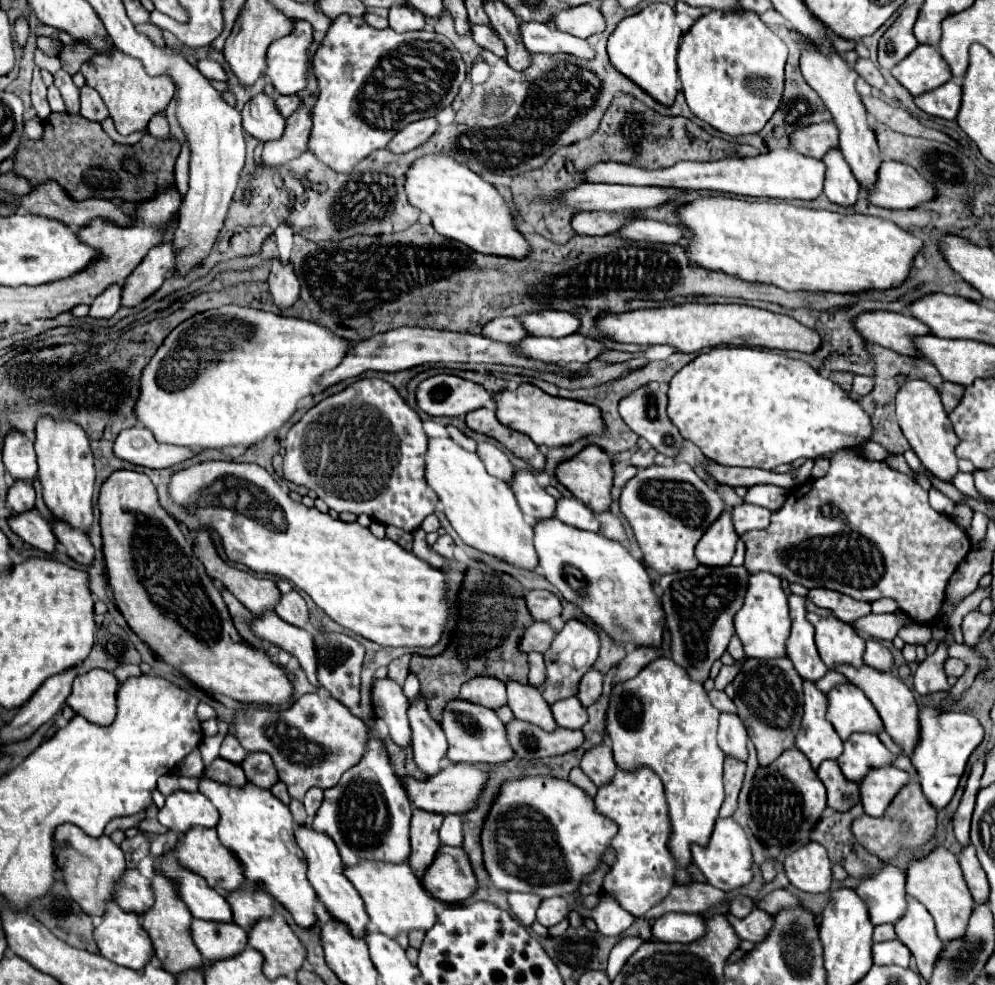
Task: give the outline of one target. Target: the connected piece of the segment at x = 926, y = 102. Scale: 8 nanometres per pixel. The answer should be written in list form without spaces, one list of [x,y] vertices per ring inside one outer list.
[[[949,80],[941,88],[937,88],[933,92],[925,92],[925,96],[917,96],[915,104],[931,116],[955,120],[955,116],[959,112],[959,104],[961,104],[961,86],[953,80]]]

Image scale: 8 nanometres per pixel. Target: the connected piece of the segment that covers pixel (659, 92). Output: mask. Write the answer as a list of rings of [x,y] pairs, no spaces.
[[[655,2],[645,6],[639,14],[633,14],[621,20],[621,24],[609,36],[607,52],[617,72],[621,72],[639,88],[643,88],[659,104],[671,106],[679,92],[677,64],[675,64],[679,40],[681,40],[681,30],[675,24],[675,10],[667,4]]]

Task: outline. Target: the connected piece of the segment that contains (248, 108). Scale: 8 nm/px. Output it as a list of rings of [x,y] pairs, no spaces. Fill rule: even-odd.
[[[257,94],[245,104],[241,114],[243,114],[243,130],[253,138],[257,138],[259,142],[265,144],[269,140],[279,140],[283,136],[285,118],[277,112],[273,96]]]

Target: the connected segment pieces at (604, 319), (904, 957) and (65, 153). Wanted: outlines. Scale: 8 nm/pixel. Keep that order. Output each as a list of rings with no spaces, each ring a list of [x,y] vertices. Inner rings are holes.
[[[679,304],[655,310],[635,310],[627,314],[603,314],[597,318],[601,334],[617,340],[641,346],[669,344],[681,352],[699,352],[715,346],[753,346],[769,350],[795,350],[817,352],[821,336],[785,314],[773,314],[739,304]]]
[[[889,940],[889,942],[873,944],[873,962],[877,966],[897,964],[897,966],[907,968],[909,966],[909,960],[911,960],[911,952],[899,940]]]
[[[49,114],[49,118],[43,120],[43,136],[41,140],[29,140],[25,144],[25,140],[19,146],[19,154],[13,160],[11,172],[15,172],[17,176],[23,176],[31,188],[47,182],[47,180],[55,180],[61,184],[61,188],[73,198],[73,200],[87,200],[87,198],[105,198],[105,200],[125,200],[125,202],[145,202],[155,198],[159,192],[163,192],[165,188],[175,184],[175,160],[181,152],[181,144],[173,142],[169,138],[169,142],[161,142],[157,138],[153,138],[151,134],[143,136],[143,140],[135,146],[123,146],[123,144],[115,144],[115,142],[105,142],[105,130],[101,128],[101,124],[97,122],[89,122],[83,116],[73,116],[73,114]],[[125,156],[135,156],[141,162],[141,176],[131,176],[129,172],[125,172],[121,168],[121,162]]]

